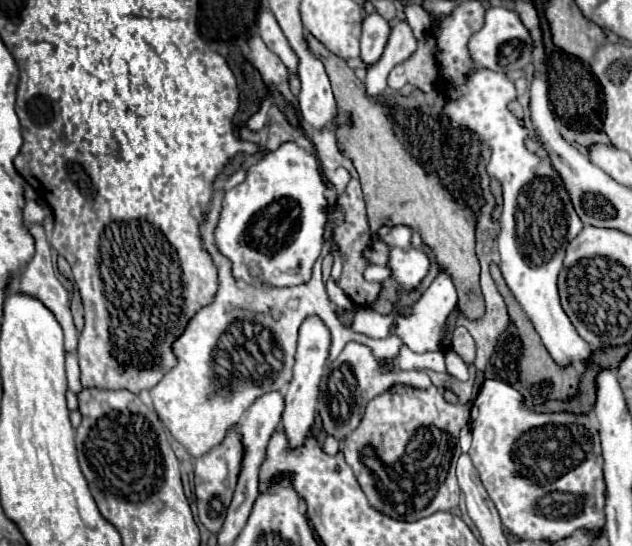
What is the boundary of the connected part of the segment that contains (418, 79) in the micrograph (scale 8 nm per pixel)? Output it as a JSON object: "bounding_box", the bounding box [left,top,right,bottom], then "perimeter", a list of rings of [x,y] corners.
{"bounding_box":[389,40,439,92],"perimeter":[[[421,40],[413,56],[391,70],[389,86],[393,90],[399,90],[409,82],[423,92],[431,92],[435,88],[437,76],[439,70],[435,60],[435,40]]]}

